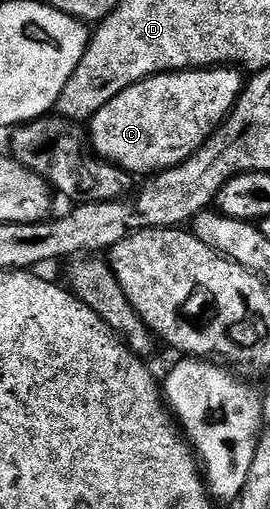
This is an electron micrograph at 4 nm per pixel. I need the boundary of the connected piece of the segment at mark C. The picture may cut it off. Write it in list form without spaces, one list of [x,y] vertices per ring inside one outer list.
[[[225,67],[166,72],[142,79],[114,97],[89,120],[91,150],[134,175],[150,175],[175,167],[208,137],[208,125],[202,121],[194,123],[196,119],[204,119],[202,115],[226,118],[233,111],[244,86],[241,75],[237,68]]]

